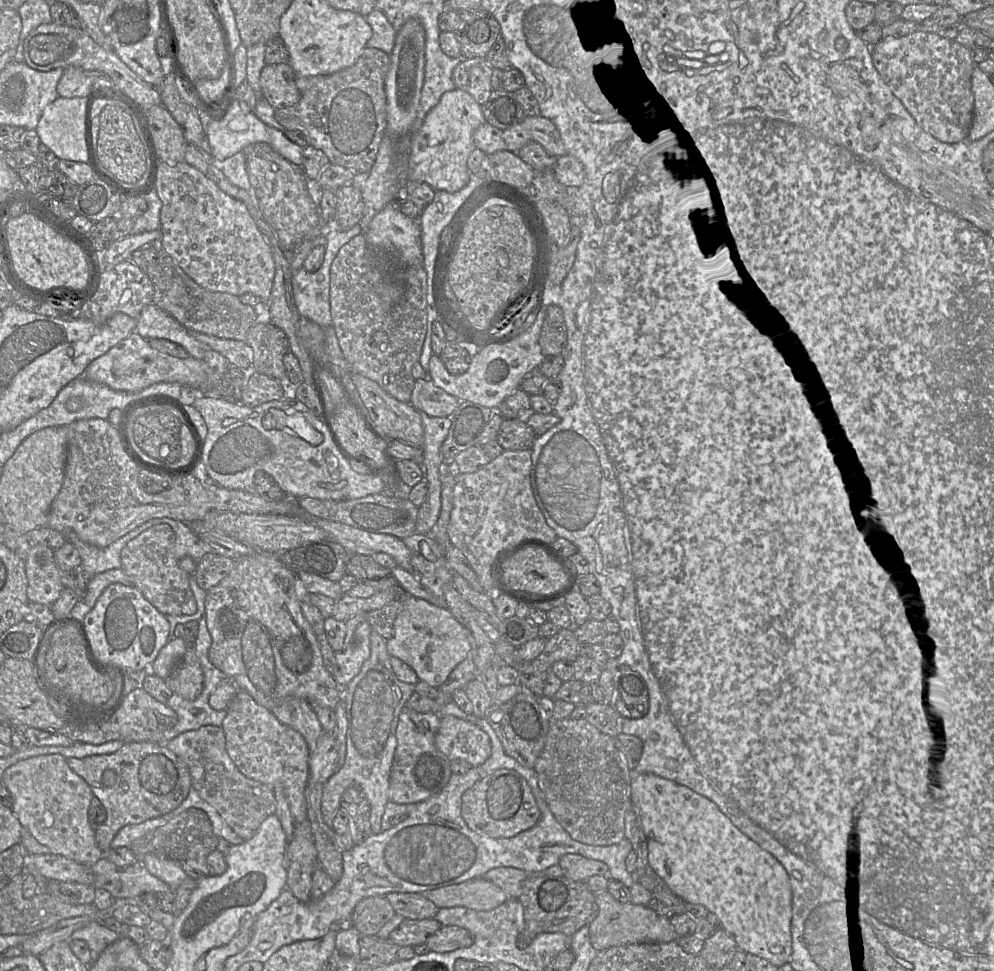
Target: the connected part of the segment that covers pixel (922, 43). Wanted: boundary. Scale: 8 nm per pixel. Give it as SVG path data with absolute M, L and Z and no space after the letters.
M918 30L902 37L881 38L871 46L871 57L873 66L883 81L925 132L944 143L957 143L967 139L974 108L971 77L977 65L971 49L954 39Z

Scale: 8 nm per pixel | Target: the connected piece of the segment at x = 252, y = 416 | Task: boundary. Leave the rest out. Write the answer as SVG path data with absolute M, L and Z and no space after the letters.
M203 395L197 397L192 405L200 412L207 426L203 464L208 476L220 487L252 491L254 475L263 471L276 481L285 497L350 500L388 492L388 478L356 471L338 451L326 425L297 399L282 398L248 407L222 397Z

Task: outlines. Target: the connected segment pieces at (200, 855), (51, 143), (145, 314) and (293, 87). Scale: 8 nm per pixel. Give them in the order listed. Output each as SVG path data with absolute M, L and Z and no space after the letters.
M188 808L165 825L133 841L129 849L136 861L142 861L146 854L154 854L177 862L189 878L198 880L210 876L206 858L210 852L216 850L217 840L206 814L200 809Z
M58 97L47 105L36 127L37 135L59 160L87 161L84 139L86 97Z
M155 304L145 306L137 317L135 331L145 339L163 338L182 346L189 356L203 360L205 350L169 313Z
M289 63L266 64L260 74L260 86L262 98L275 110L291 107L301 98Z

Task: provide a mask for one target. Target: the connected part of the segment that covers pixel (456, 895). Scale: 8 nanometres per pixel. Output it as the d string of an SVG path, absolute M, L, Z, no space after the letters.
M474 878L458 884L417 893L438 908L466 907L475 911L489 911L508 898L504 891L484 878Z

